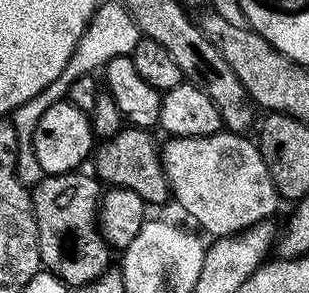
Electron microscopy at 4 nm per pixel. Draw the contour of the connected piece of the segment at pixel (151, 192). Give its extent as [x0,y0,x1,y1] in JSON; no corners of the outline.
[95,125,171,207]

